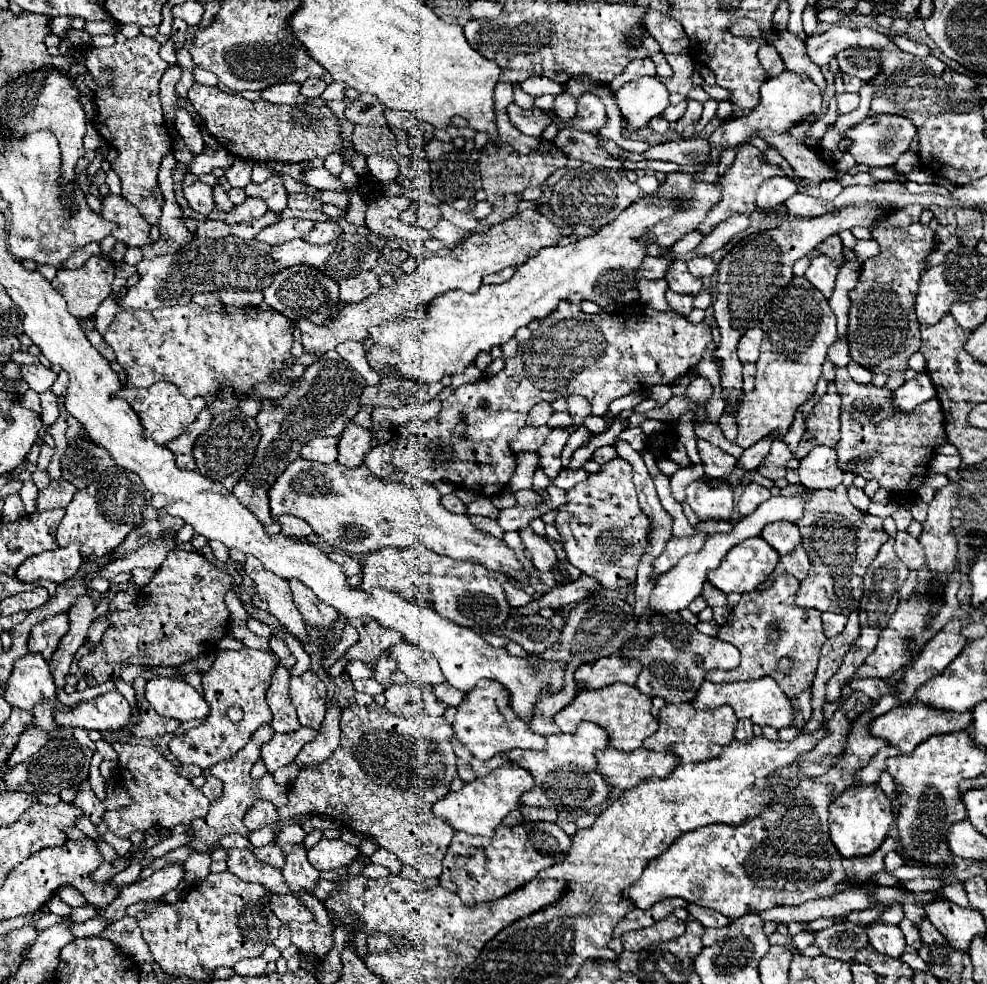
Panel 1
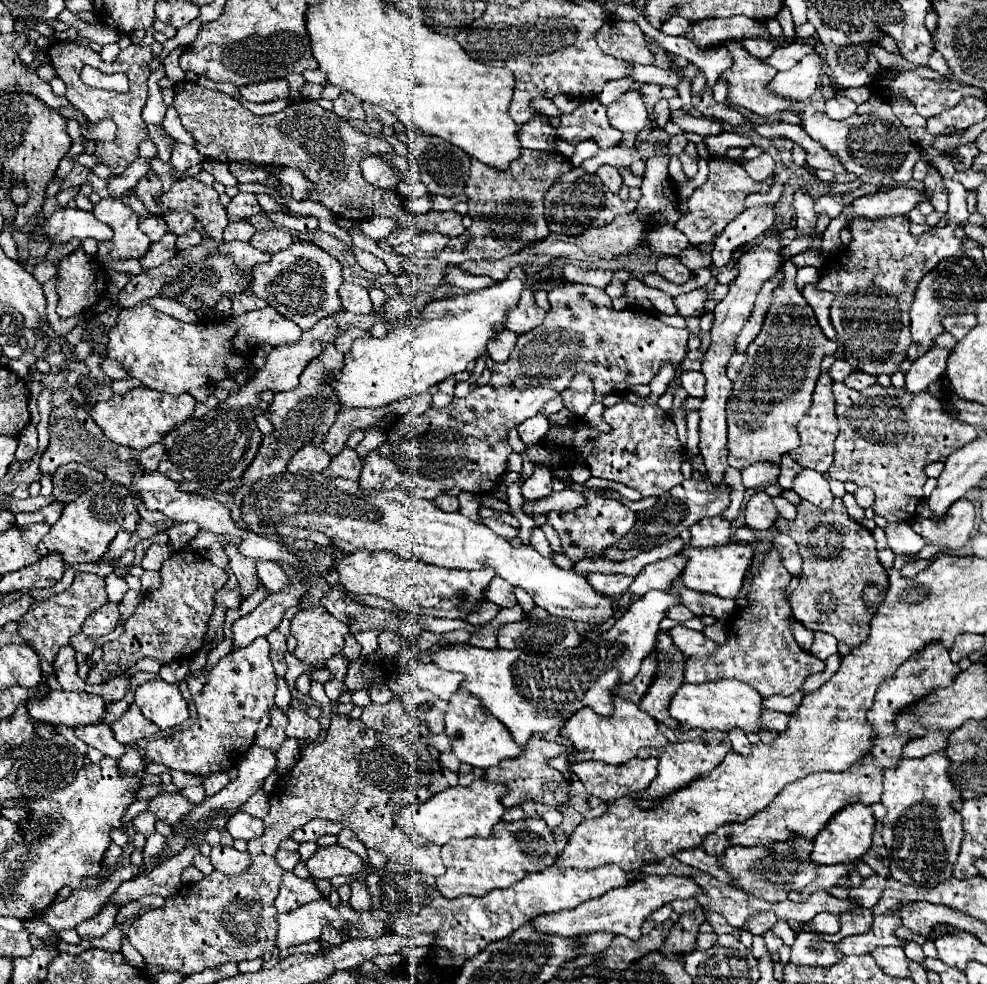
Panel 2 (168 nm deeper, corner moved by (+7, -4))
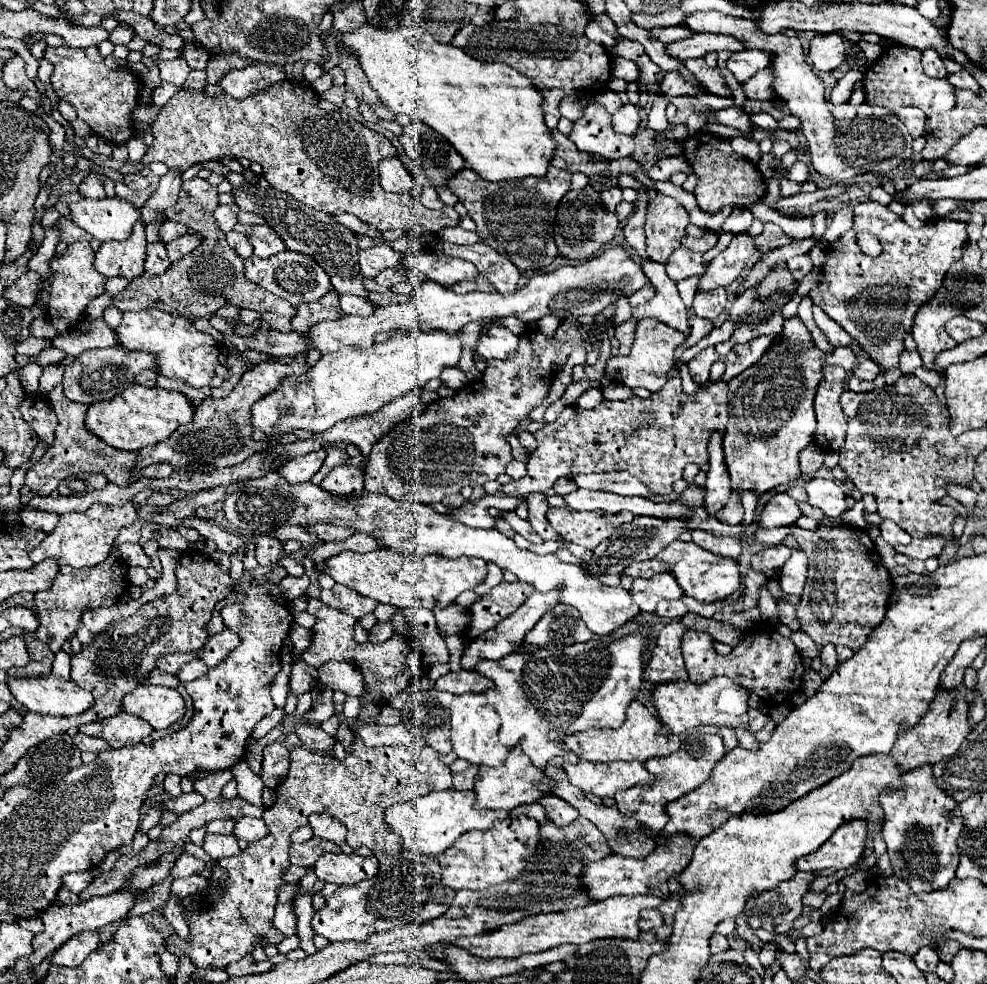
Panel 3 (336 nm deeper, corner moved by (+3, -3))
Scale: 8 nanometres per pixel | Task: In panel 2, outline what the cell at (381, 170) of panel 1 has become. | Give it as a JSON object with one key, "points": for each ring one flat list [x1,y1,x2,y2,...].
{"points":[[380,156,364,158,360,162,360,168,362,168,364,178,372,186,378,186,378,188,384,188,384,190,392,190,398,184,398,176,392,172,392,168]]}

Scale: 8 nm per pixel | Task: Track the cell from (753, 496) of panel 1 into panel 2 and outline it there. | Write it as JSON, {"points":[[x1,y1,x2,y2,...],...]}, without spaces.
{"points":[[756,492,748,504,746,504,746,510,744,510,744,518,746,518,746,524,750,528,756,528,756,530,768,530,774,526,774,520,776,520,776,508,772,504,772,498,766,494,766,492]]}

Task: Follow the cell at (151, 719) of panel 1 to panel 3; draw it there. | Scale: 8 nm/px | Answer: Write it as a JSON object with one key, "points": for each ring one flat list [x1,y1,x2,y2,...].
{"points":[[120,711,118,715,110,717,110,719,100,719,88,725,80,725,78,733,84,735,96,735,100,739,104,739,110,747,120,749,126,745,136,745,140,743,146,735,152,733,152,727,142,721,140,717,132,717,130,713]]}

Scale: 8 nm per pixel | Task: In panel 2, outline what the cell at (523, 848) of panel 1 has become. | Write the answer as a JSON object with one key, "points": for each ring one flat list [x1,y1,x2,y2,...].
{"points":[[522,818,518,822,498,822,488,838,450,840,442,846,446,874,436,878,436,888,442,896,454,900,464,894,484,896,494,888,508,888,524,876,544,870,556,858,554,836,542,818]]}

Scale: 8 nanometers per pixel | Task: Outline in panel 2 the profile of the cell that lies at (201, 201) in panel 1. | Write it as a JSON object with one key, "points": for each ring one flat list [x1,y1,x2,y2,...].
{"points":[[172,212,172,214,164,214,164,220,166,220,166,224,168,224,168,230,170,232,174,232,174,234,184,234,184,232,188,232,192,226,194,226,194,222,196,222,196,218,190,214,190,212]]}

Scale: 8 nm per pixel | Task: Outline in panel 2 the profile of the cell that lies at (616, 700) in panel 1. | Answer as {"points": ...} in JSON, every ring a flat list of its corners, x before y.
{"points":[[614,696,612,702,614,702,612,716,600,716,592,712,592,708,582,708,574,716,570,716,568,722,564,724,564,734,568,736,568,740,574,744,576,750,584,752,574,756,576,762,600,760,606,764,624,764,630,758,634,758,642,746,662,748,668,744,666,736,656,728,656,720,652,720,652,716,642,712,634,702,628,702,618,696]]}

